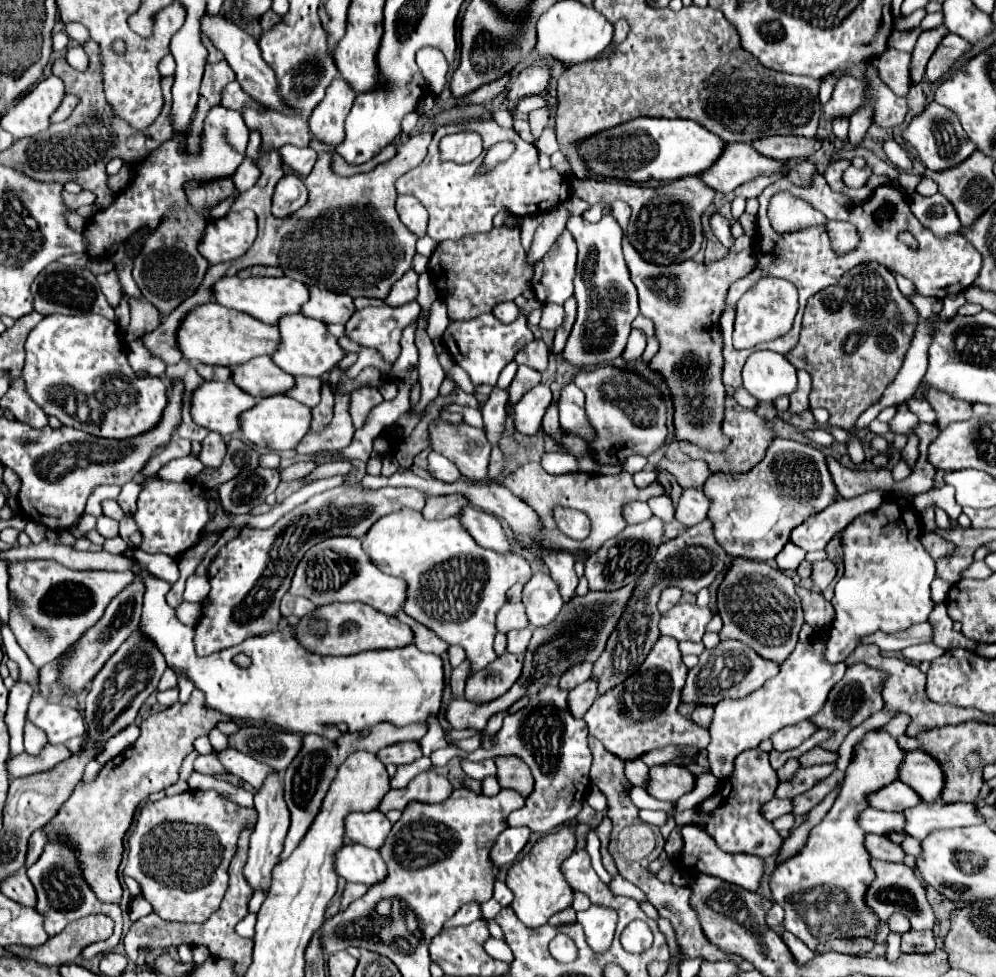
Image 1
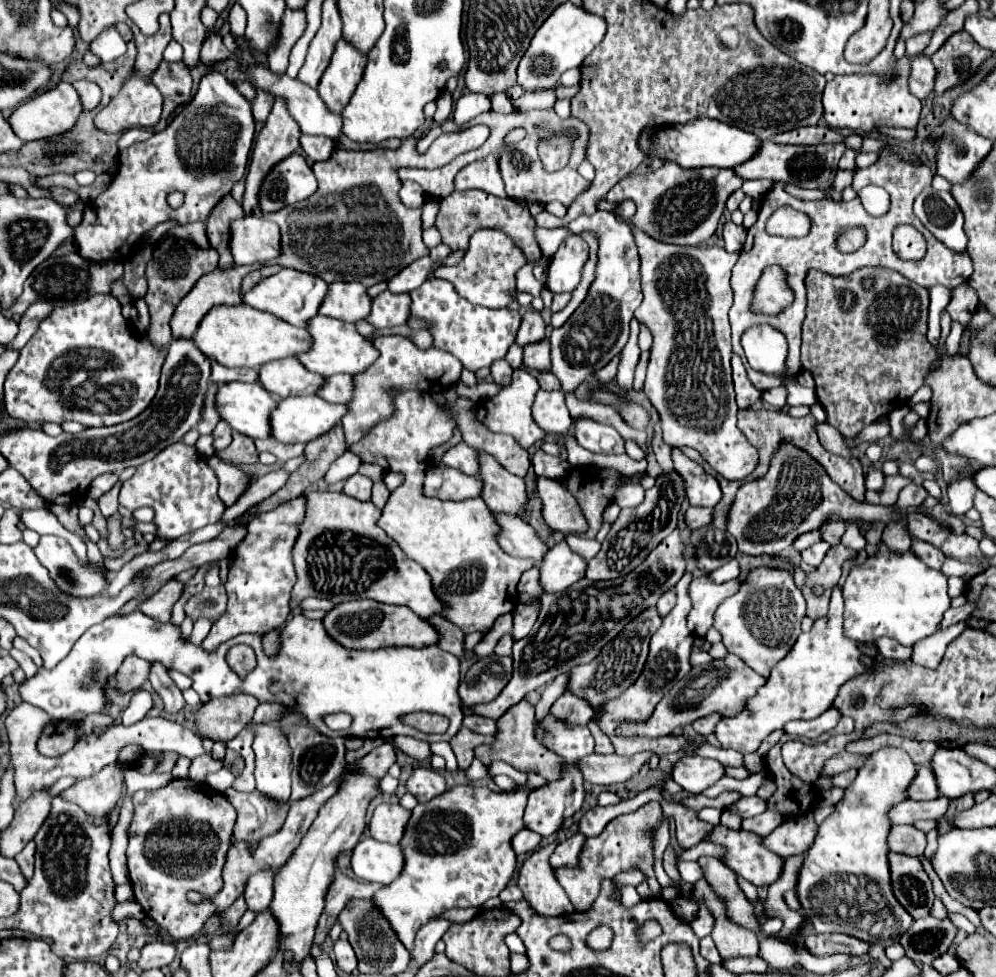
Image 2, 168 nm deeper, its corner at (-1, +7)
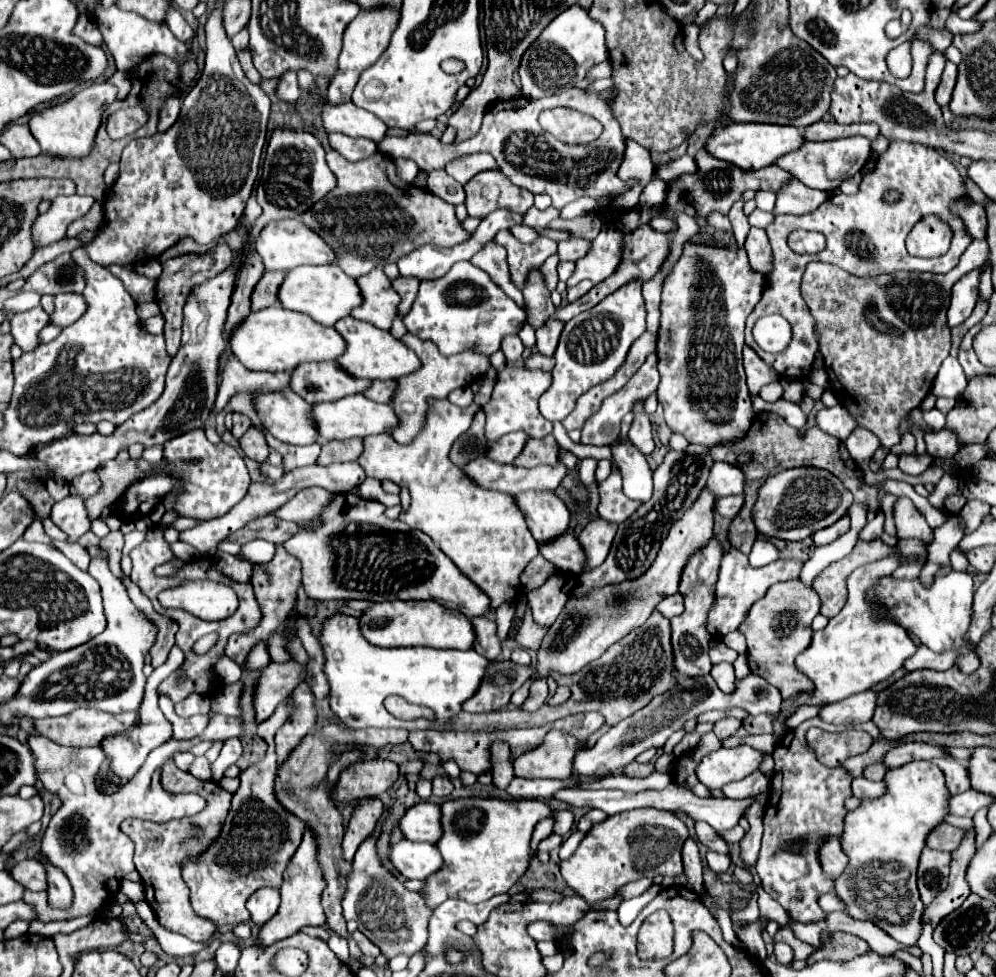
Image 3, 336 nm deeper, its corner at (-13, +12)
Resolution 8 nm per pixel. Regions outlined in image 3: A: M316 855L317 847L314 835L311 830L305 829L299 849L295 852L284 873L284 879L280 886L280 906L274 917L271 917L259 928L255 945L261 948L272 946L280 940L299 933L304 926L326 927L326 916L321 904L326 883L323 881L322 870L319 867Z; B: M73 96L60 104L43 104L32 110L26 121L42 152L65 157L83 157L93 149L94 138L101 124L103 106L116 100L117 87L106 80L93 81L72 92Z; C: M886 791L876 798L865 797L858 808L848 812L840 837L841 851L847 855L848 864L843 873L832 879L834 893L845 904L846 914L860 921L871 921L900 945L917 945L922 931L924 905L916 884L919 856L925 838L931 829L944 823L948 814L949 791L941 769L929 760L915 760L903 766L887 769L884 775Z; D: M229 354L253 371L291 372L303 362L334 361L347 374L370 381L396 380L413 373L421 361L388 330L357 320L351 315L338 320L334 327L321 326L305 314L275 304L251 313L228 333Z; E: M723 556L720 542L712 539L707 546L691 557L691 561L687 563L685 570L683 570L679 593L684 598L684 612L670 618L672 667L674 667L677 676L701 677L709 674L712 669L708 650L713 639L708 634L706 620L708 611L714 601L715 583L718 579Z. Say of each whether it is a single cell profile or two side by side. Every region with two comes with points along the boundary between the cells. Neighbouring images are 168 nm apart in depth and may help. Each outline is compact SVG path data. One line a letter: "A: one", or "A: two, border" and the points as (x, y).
A: one
B: one
C: one
D: two, border (334, 327), (342, 338), (345, 347), (333, 360)
E: one

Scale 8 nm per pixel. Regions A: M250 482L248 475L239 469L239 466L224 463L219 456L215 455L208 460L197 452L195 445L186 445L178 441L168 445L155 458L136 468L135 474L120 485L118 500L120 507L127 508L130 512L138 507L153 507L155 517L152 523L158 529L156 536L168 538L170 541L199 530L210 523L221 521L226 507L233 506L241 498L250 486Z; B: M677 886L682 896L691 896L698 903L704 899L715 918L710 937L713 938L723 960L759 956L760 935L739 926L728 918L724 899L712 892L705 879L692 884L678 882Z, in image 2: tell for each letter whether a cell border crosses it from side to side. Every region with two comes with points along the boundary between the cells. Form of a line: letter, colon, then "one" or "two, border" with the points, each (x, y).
A: two, border (208, 460), (218, 480), (217, 494), (226, 506)
B: one

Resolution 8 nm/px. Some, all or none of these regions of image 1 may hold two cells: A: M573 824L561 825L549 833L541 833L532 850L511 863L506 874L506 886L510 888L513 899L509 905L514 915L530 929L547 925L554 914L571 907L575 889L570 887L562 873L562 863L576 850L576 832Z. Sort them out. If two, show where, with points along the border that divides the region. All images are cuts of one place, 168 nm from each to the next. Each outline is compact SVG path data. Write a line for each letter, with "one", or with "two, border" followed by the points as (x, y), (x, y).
A: one

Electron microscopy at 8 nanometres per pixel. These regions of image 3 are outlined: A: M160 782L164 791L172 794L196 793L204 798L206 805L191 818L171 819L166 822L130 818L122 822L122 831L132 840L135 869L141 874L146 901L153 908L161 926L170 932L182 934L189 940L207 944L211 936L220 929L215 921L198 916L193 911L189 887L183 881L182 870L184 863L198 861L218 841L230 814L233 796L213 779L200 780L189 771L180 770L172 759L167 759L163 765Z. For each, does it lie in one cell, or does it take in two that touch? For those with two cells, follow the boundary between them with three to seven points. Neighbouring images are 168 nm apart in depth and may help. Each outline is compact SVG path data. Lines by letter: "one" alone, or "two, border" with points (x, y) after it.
A: one

